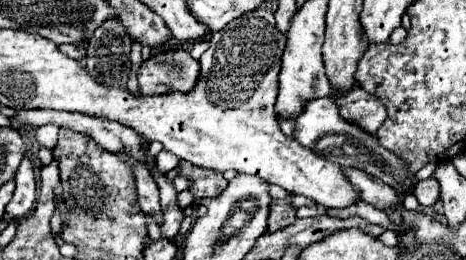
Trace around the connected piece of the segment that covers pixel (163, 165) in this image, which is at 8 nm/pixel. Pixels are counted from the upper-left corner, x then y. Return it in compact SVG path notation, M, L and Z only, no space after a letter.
M161 150L156 158L156 163L162 172L168 172L177 167L179 163L179 158L177 158L174 154L167 152L166 150Z

